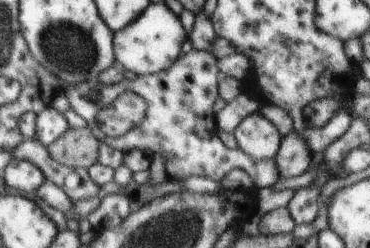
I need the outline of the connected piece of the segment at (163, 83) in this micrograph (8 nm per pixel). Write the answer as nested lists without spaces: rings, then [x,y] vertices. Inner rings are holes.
[[[192,48],[160,73],[138,76],[133,81],[124,78],[120,83],[111,85],[104,85],[97,80],[84,81],[70,86],[65,93],[70,101],[70,109],[86,120],[88,129],[99,142],[124,155],[130,151],[144,151],[150,161],[155,155],[162,155],[166,161],[166,175],[174,181],[186,181],[190,176],[199,176],[220,182],[233,170],[240,169],[250,175],[256,191],[273,187],[281,179],[274,158],[254,161],[242,149],[228,149],[220,140],[216,113],[213,112],[219,97],[218,81],[222,76],[216,63],[217,59],[210,52]],[[124,91],[132,91],[146,101],[146,117],[142,123],[133,125],[128,133],[116,138],[108,137],[96,127],[96,113],[109,106]],[[88,93],[94,93],[96,101],[90,101]]]

